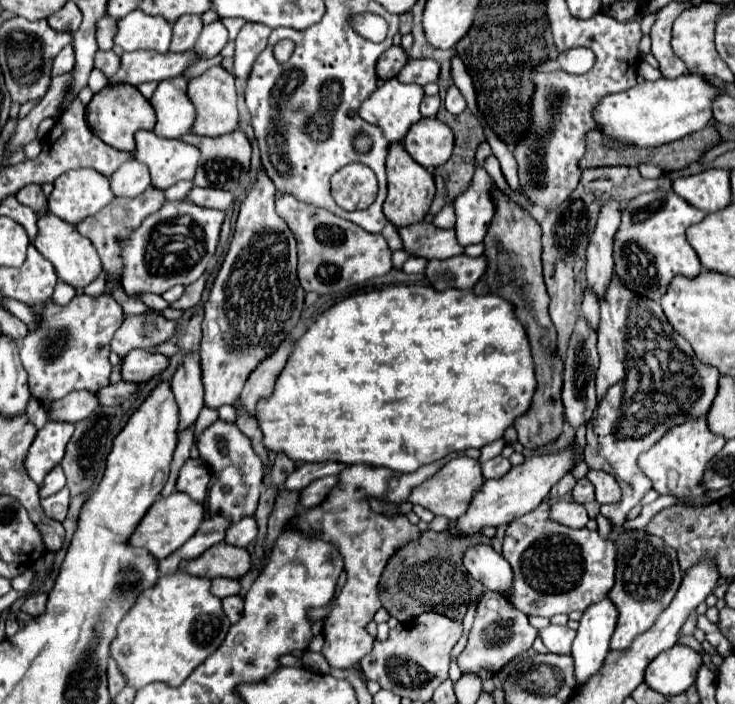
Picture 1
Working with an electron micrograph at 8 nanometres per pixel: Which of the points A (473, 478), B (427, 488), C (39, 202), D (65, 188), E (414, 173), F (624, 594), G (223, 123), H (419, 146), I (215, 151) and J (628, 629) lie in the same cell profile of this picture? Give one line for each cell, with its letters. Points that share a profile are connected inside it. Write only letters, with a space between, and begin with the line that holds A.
A B
C
D
E
F J
G
H
I

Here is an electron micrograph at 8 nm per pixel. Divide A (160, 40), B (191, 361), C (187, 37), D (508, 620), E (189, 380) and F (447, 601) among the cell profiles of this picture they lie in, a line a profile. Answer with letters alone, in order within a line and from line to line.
A
B E
C
D
F

